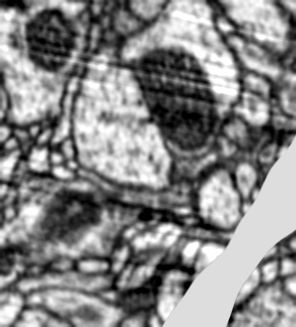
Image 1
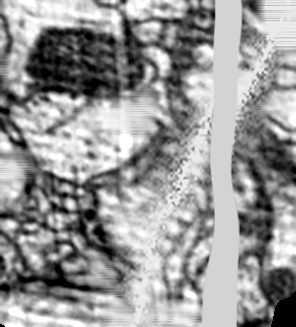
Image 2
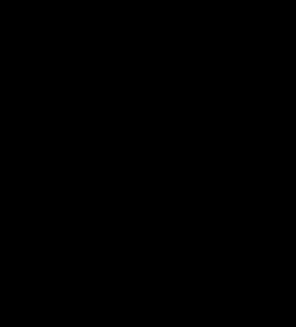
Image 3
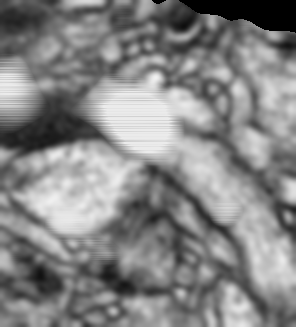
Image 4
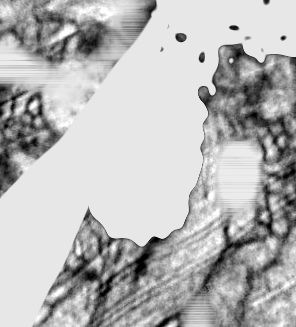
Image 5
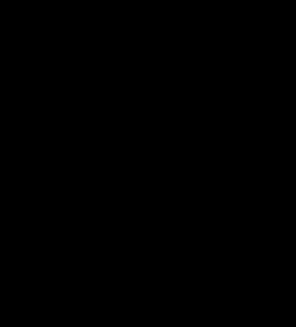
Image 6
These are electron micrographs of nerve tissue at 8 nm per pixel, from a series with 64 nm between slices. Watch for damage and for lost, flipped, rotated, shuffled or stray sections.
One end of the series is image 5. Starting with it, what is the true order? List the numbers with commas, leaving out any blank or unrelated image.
5, 4, 2, 1

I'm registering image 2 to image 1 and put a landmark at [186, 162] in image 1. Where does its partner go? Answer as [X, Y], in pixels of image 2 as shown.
[146, 93]

